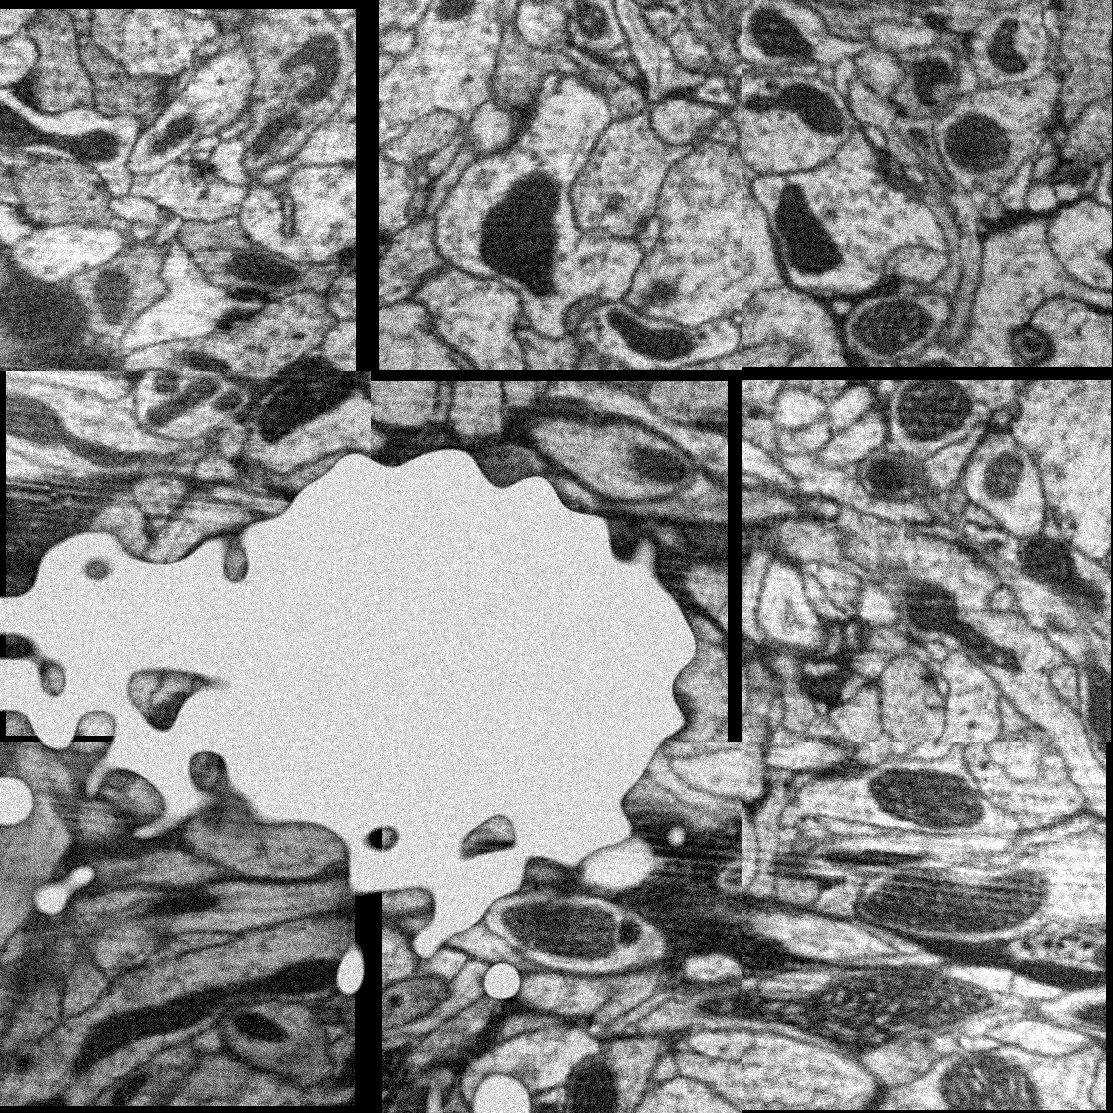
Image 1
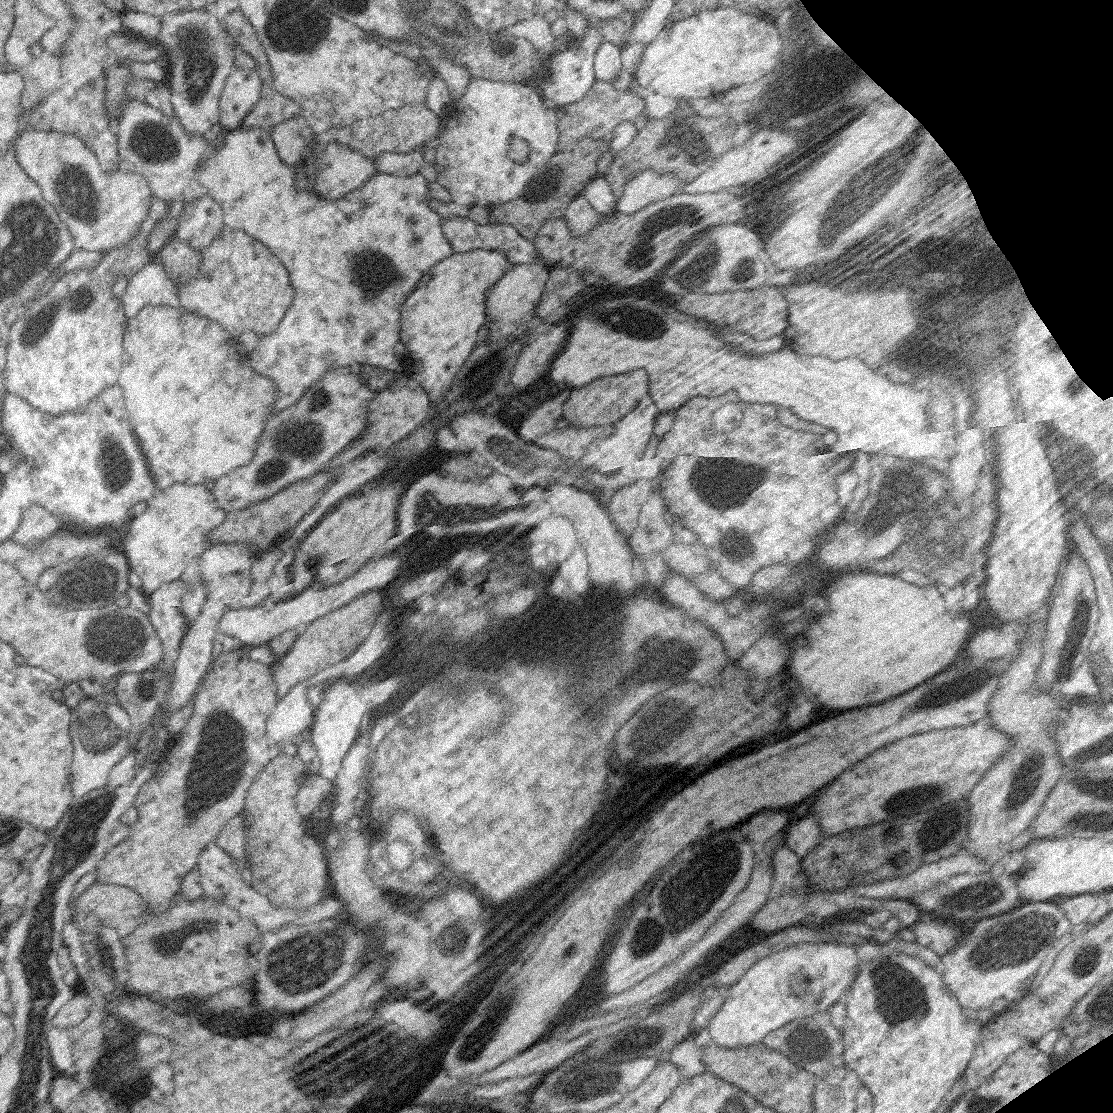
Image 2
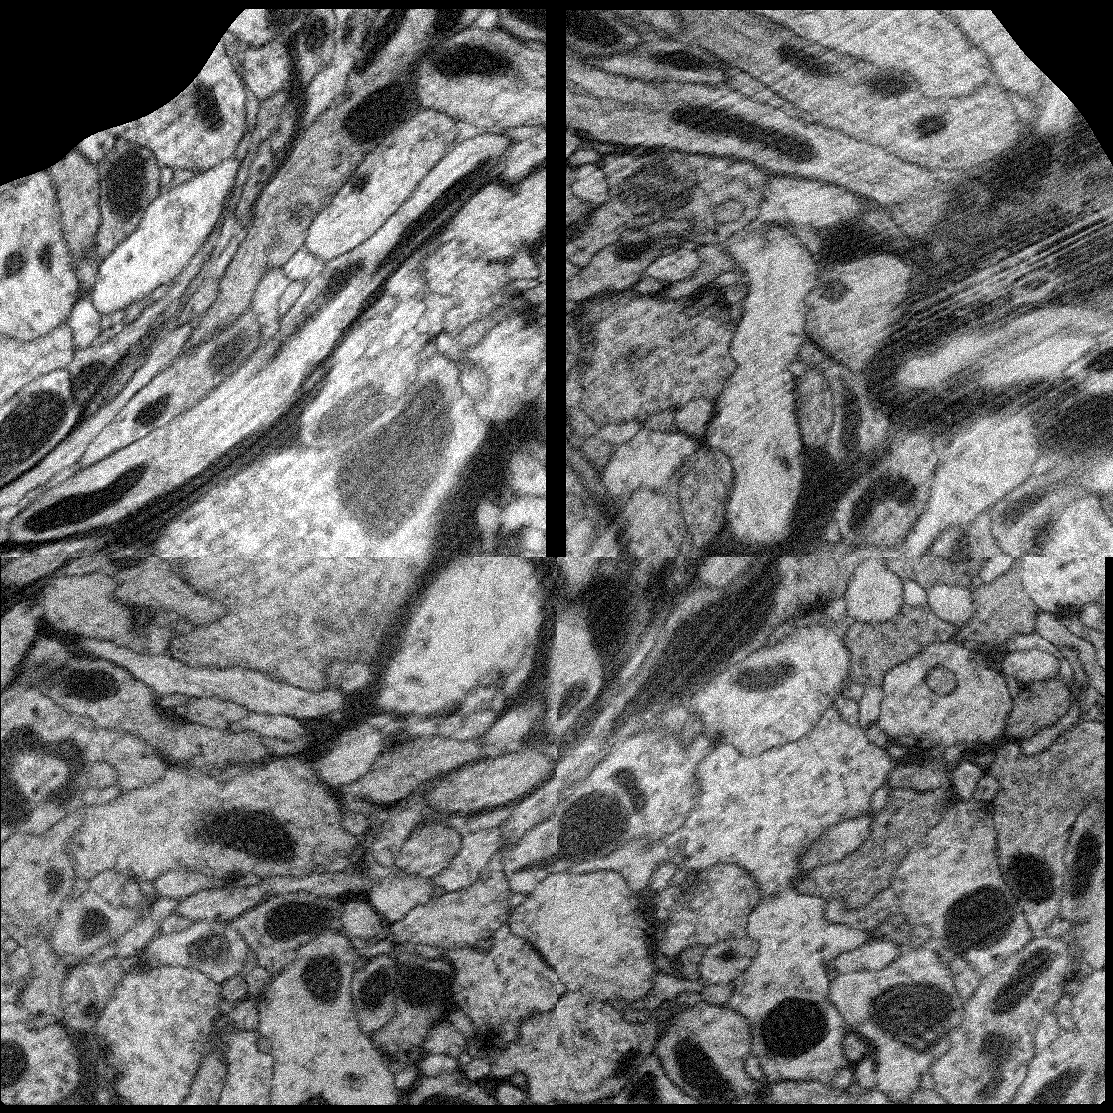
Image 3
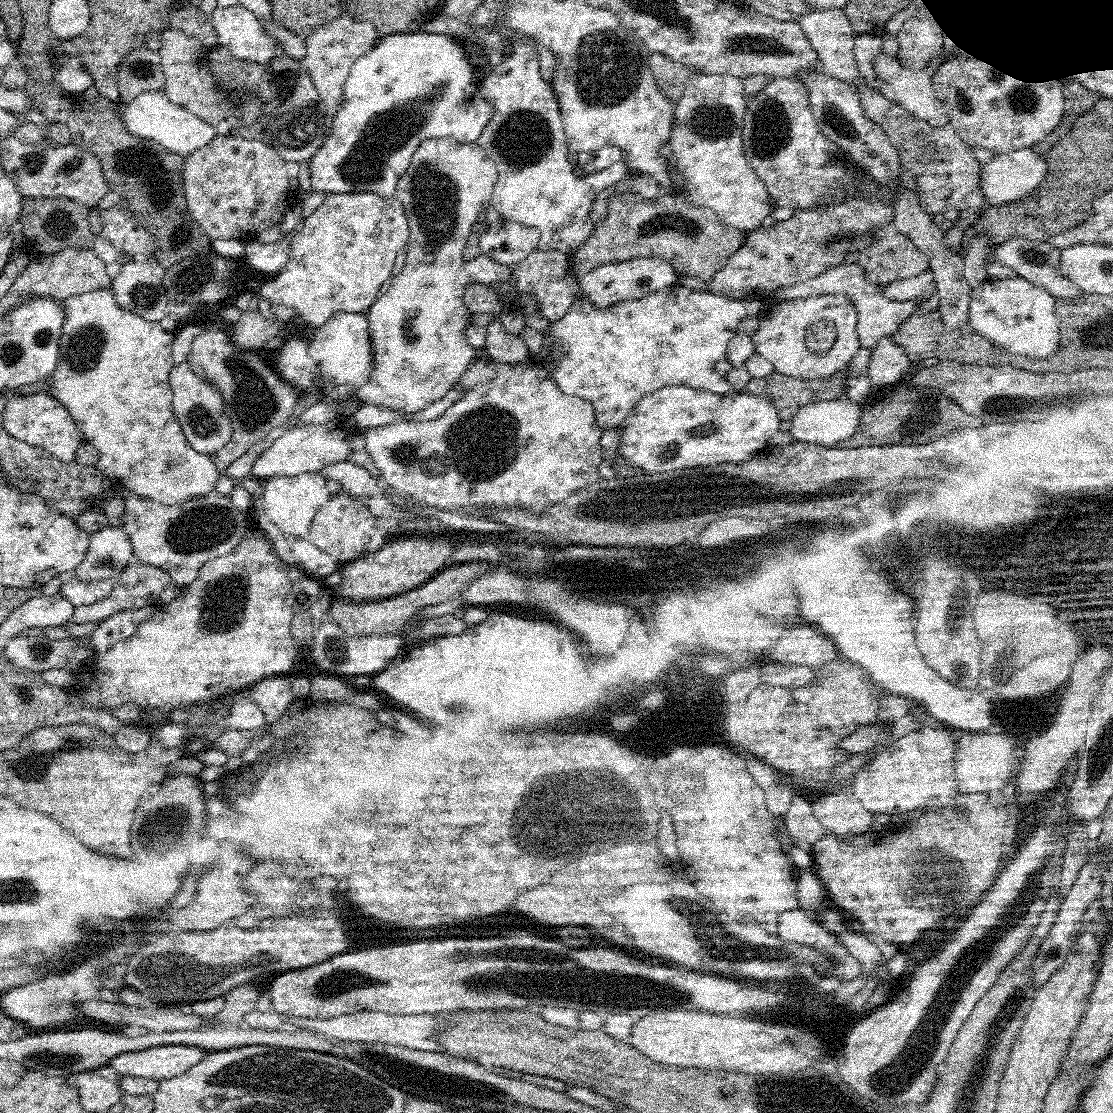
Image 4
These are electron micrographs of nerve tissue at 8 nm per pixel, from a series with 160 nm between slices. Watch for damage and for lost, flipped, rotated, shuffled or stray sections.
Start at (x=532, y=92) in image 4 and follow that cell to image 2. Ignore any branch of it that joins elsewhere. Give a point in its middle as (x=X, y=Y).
(x=353, y=260)

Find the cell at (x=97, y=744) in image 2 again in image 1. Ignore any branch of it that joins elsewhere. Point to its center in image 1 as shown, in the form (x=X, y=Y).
(x=997, y=476)

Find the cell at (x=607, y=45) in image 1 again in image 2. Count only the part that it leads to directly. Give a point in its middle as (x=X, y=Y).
(x=201, y=52)

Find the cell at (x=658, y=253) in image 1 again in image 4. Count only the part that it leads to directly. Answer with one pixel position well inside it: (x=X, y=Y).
(x=418, y=327)

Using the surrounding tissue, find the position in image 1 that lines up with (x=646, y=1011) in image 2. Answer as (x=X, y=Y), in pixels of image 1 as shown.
(x=662, y=994)

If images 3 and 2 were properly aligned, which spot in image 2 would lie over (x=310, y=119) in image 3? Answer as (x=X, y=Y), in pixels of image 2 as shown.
(x=924, y=882)

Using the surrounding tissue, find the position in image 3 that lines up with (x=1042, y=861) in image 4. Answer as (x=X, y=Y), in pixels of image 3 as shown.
(x=771, y=139)

